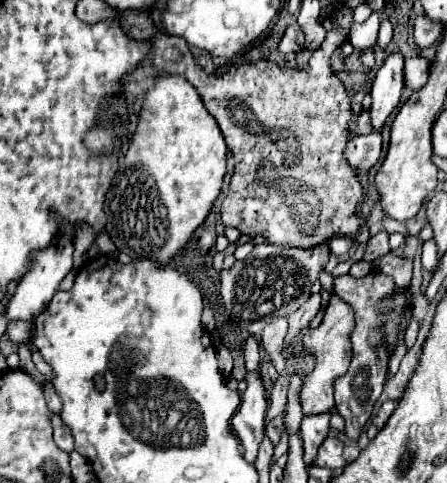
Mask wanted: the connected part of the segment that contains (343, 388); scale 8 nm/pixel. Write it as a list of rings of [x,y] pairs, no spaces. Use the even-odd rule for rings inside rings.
[[[371,272],[359,280],[355,280],[351,274],[343,274],[343,276],[335,278],[335,292],[345,302],[349,302],[355,310],[355,330],[351,332],[353,360],[351,360],[347,374],[335,380],[335,410],[345,420],[345,436],[349,440],[359,442],[363,428],[365,428],[367,420],[371,418],[373,406],[383,390],[383,382],[387,376],[387,364],[389,364],[387,352],[383,352],[383,348],[381,348],[381,320],[379,320],[379,312],[377,312],[377,302],[395,292],[395,282],[393,282],[393,278],[389,278],[381,272]]]

